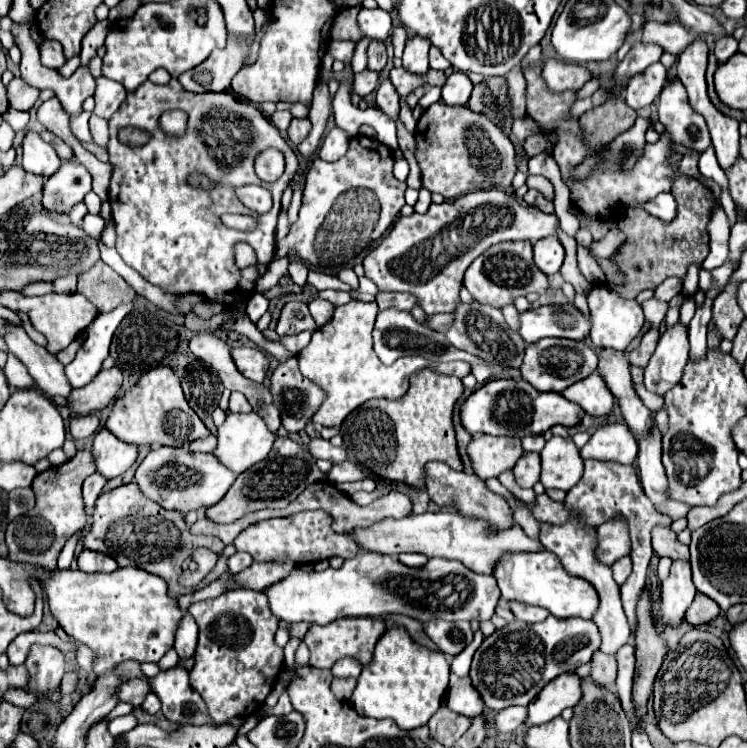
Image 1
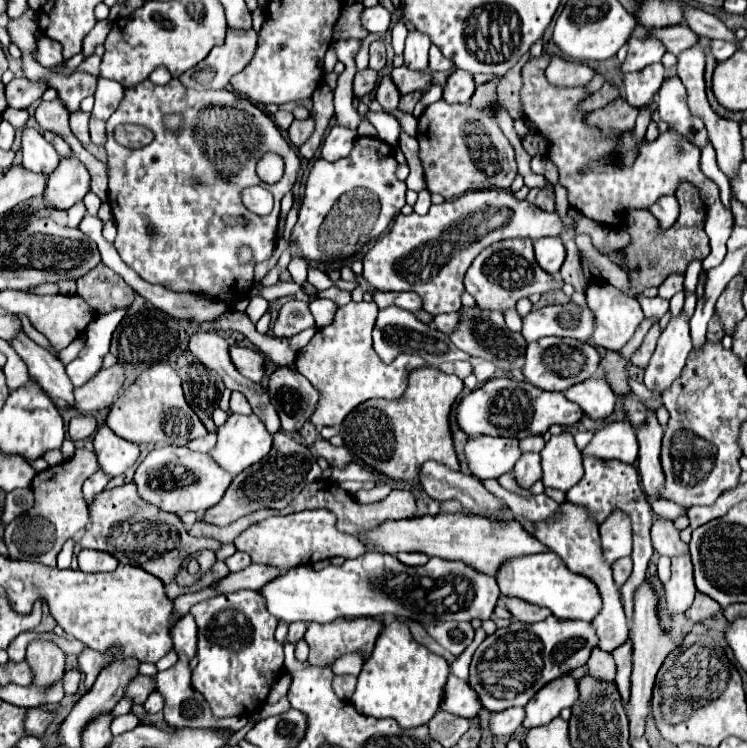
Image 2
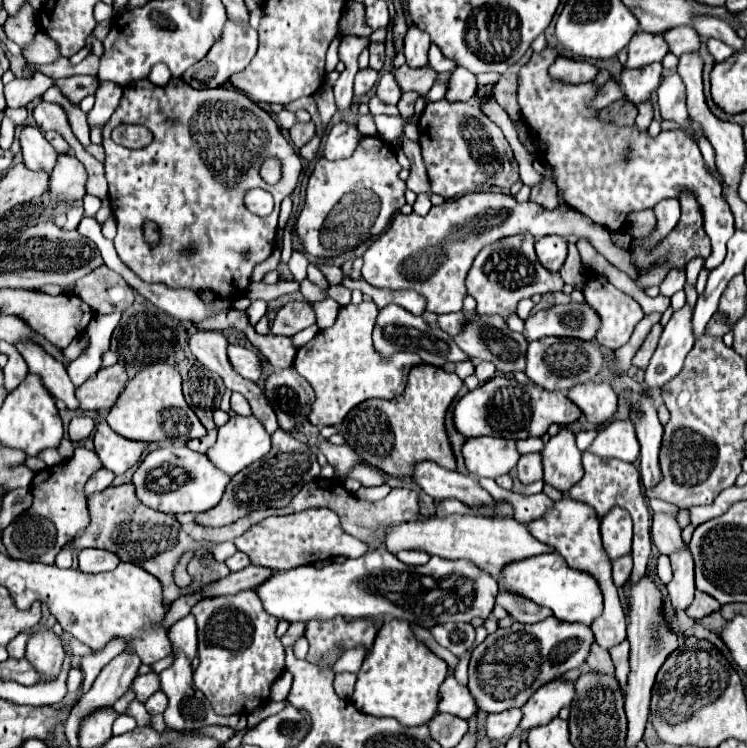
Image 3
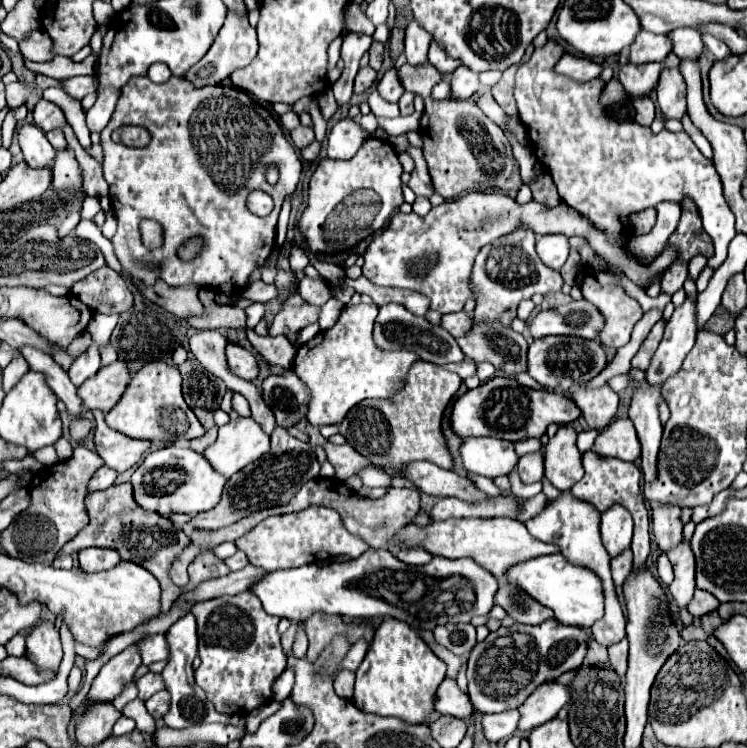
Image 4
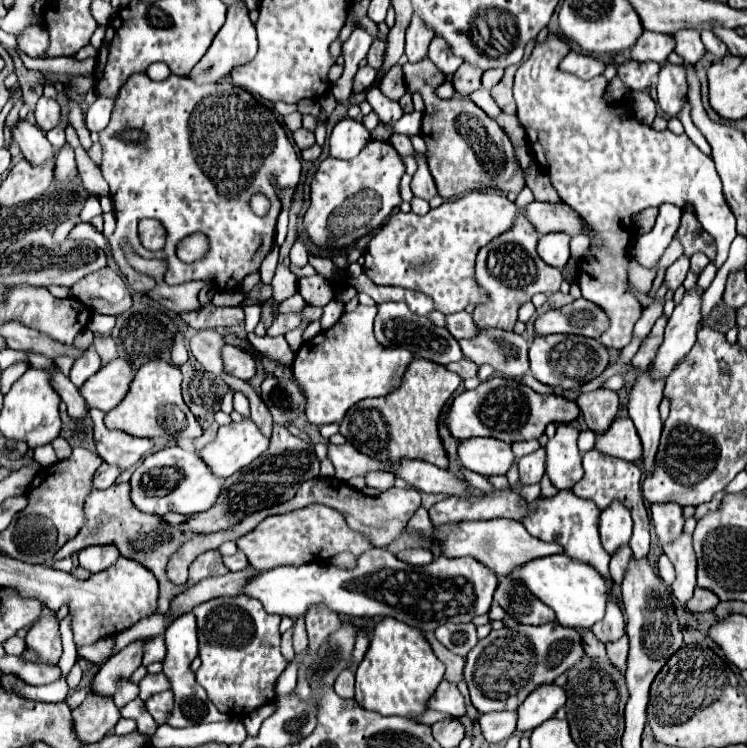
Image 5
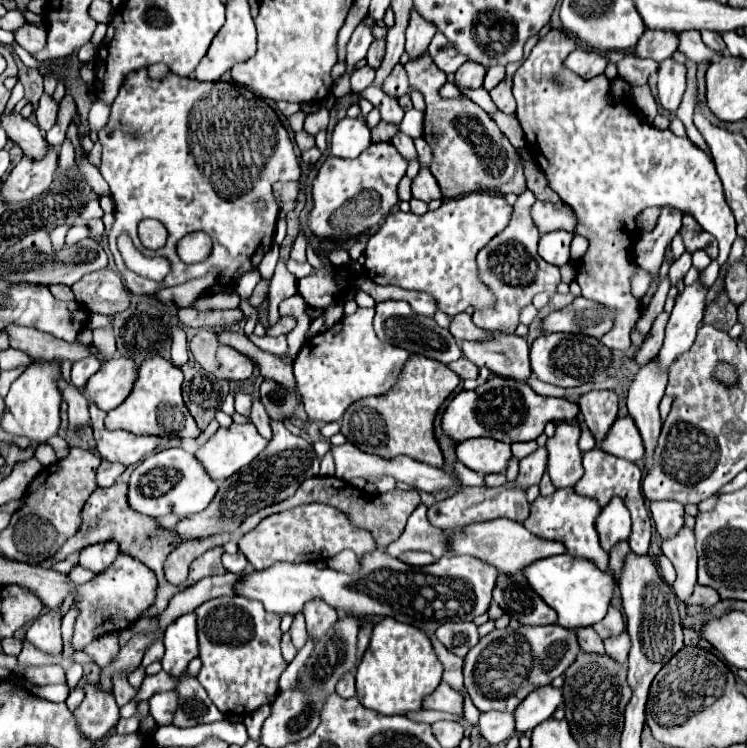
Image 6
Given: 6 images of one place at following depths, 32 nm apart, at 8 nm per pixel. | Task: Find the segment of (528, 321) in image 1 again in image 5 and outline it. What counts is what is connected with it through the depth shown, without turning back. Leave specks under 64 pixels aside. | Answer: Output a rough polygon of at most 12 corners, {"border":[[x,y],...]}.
{"border":[[580,298],[534,320],[534,334],[600,338],[606,314]]}

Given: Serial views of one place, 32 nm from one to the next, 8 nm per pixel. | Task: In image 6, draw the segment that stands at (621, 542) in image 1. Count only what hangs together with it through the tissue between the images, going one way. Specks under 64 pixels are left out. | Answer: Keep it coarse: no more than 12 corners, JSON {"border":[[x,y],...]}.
{"border":[[620,498],[596,518],[600,544],[610,552],[628,540],[632,522]]}

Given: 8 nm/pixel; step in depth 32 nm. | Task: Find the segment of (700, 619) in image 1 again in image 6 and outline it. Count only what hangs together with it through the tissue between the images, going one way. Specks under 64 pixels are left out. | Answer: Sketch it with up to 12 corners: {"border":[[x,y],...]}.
{"border":[[696,586],[686,606],[714,606],[720,598],[712,588]]}

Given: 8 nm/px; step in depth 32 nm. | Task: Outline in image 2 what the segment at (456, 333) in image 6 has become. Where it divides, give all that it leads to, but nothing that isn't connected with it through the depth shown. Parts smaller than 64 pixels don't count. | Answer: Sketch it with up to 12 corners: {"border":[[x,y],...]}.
{"border":[[456,314],[434,316],[432,326],[448,334],[454,330]]}

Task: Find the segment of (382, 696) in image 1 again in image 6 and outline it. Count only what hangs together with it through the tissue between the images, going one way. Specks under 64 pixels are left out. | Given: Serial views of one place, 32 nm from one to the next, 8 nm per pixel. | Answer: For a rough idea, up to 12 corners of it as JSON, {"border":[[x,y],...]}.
{"border":[[384,618],[356,698],[384,716],[422,710],[444,666],[422,630]]}

